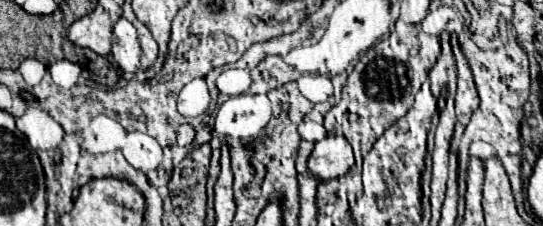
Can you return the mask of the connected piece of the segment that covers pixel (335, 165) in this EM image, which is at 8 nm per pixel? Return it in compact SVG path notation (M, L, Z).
M326 137L314 145L308 169L318 181L338 179L354 165L352 147L344 137Z

